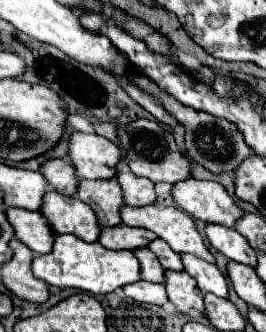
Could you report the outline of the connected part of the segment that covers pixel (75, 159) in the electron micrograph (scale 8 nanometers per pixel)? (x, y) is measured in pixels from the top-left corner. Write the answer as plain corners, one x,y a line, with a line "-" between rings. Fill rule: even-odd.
75,131
67,143
67,157
81,179
111,179
121,151
109,139
97,133

